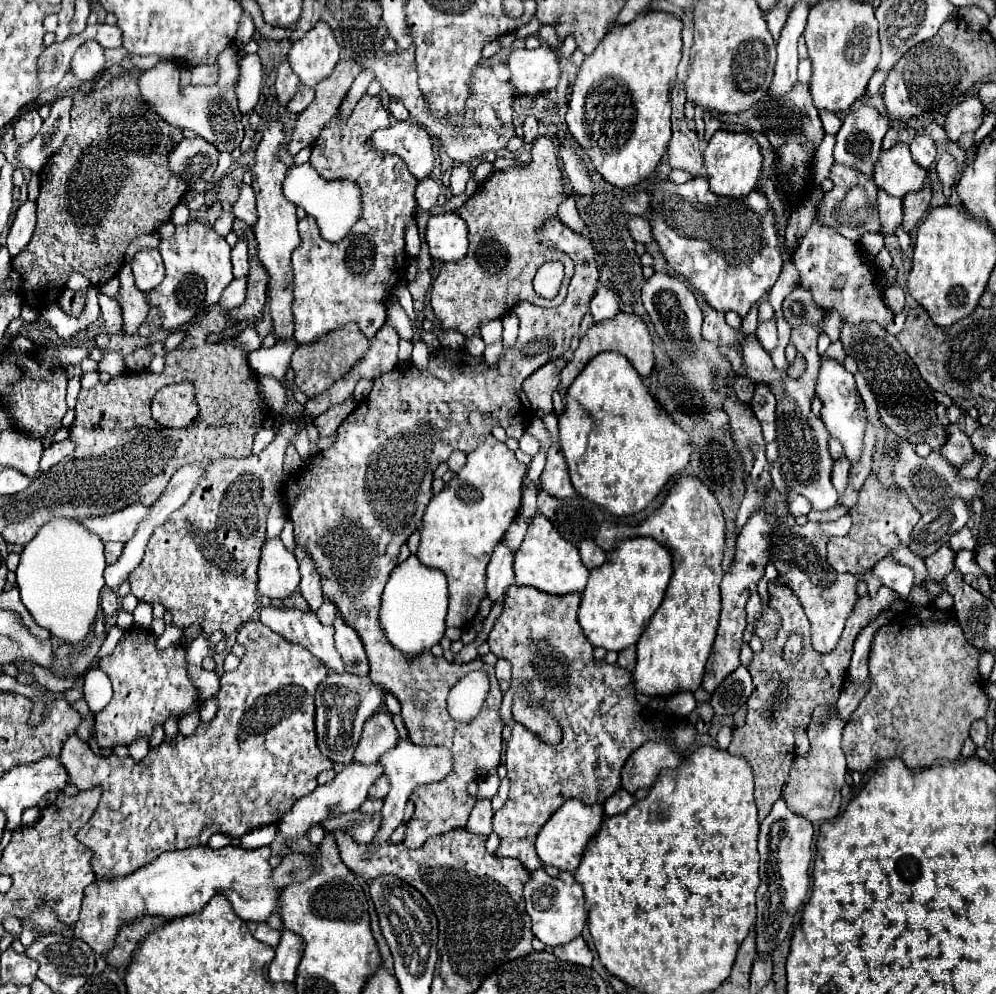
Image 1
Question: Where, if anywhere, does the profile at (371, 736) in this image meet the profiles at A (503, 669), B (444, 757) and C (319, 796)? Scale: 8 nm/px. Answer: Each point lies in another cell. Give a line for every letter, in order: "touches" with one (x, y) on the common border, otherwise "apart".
A: apart
B: touches (389, 749)
C: touches (364, 764)

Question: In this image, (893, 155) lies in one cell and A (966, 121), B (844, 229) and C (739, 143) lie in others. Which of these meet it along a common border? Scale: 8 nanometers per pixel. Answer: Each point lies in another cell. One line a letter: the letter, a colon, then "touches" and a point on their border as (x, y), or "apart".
A: apart
B: touches (875, 184)
C: apart

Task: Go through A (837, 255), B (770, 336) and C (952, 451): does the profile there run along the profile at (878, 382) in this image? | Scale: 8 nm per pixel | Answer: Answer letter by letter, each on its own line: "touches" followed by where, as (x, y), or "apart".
A: touches (862, 322)
B: apart
C: touches (944, 440)

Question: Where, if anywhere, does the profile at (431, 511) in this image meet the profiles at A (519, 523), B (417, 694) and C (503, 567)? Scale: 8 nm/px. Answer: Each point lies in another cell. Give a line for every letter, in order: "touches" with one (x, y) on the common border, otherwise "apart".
A: touches (510, 524)
B: touches (423, 512)
C: touches (487, 565)

